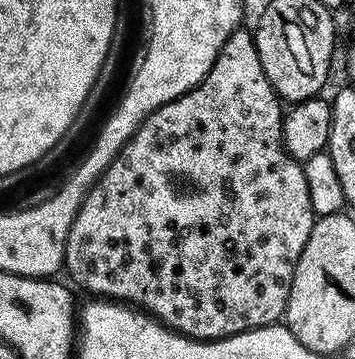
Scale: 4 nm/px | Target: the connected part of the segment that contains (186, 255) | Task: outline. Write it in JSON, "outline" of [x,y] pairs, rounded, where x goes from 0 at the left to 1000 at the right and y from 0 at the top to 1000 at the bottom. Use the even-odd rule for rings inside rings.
{"outline":[[[679,72],[659,95],[648,95],[639,117],[620,131],[603,184],[555,245],[538,245],[521,267],[507,267],[499,279],[468,284],[468,295],[434,306],[434,318],[423,318],[423,329],[411,329],[411,340],[389,351],[355,407],[327,432],[321,451],[248,532],[197,630],[186,674],[180,747],[203,766],[208,788],[228,791],[248,813],[262,813],[262,827],[392,858],[420,880],[437,880],[451,900],[487,914],[493,925],[532,936],[538,947],[634,947],[642,936],[701,925],[710,914],[744,914],[755,903],[780,900],[811,850],[817,786],[828,774],[839,719],[851,719],[851,696],[873,663],[885,621],[873,526],[862,518],[854,454],[831,446],[800,412],[803,315],[789,306],[794,281],[738,195],[738,162],[727,162],[718,97],[701,81],[696,89],[693,78]]]}

